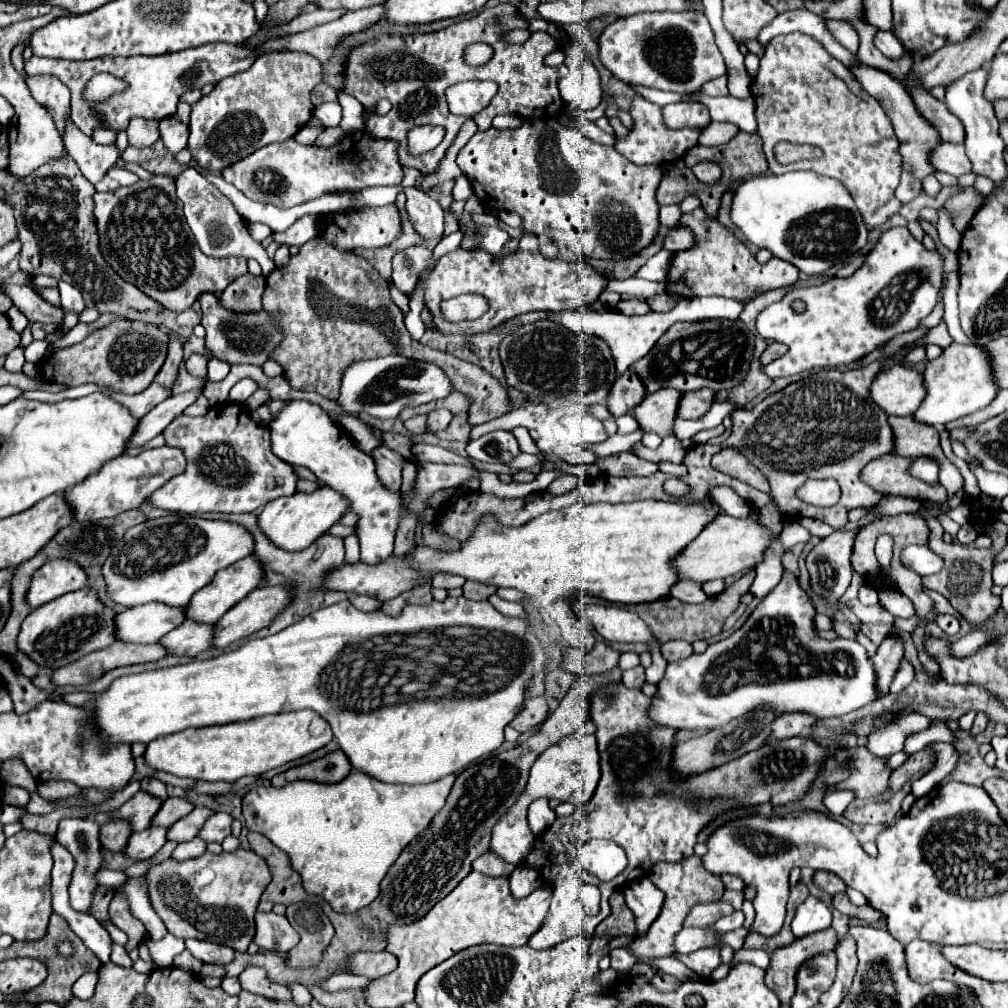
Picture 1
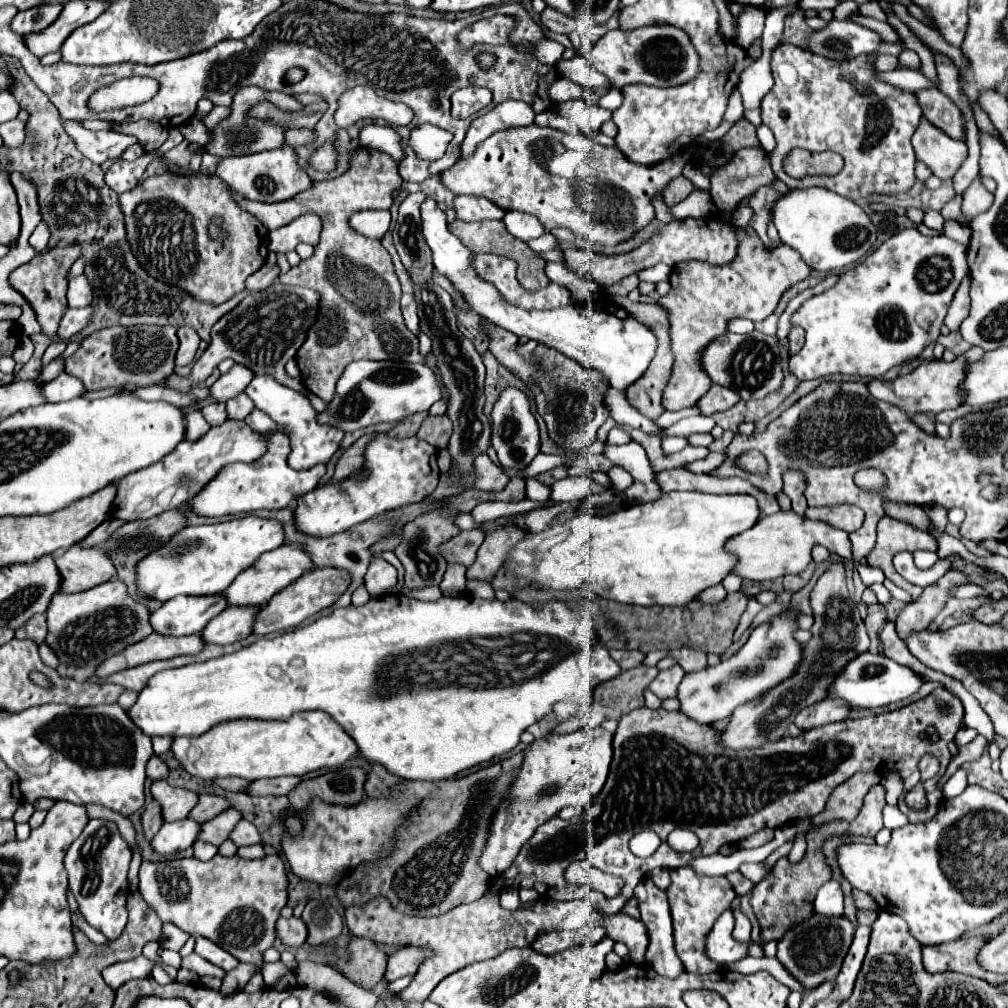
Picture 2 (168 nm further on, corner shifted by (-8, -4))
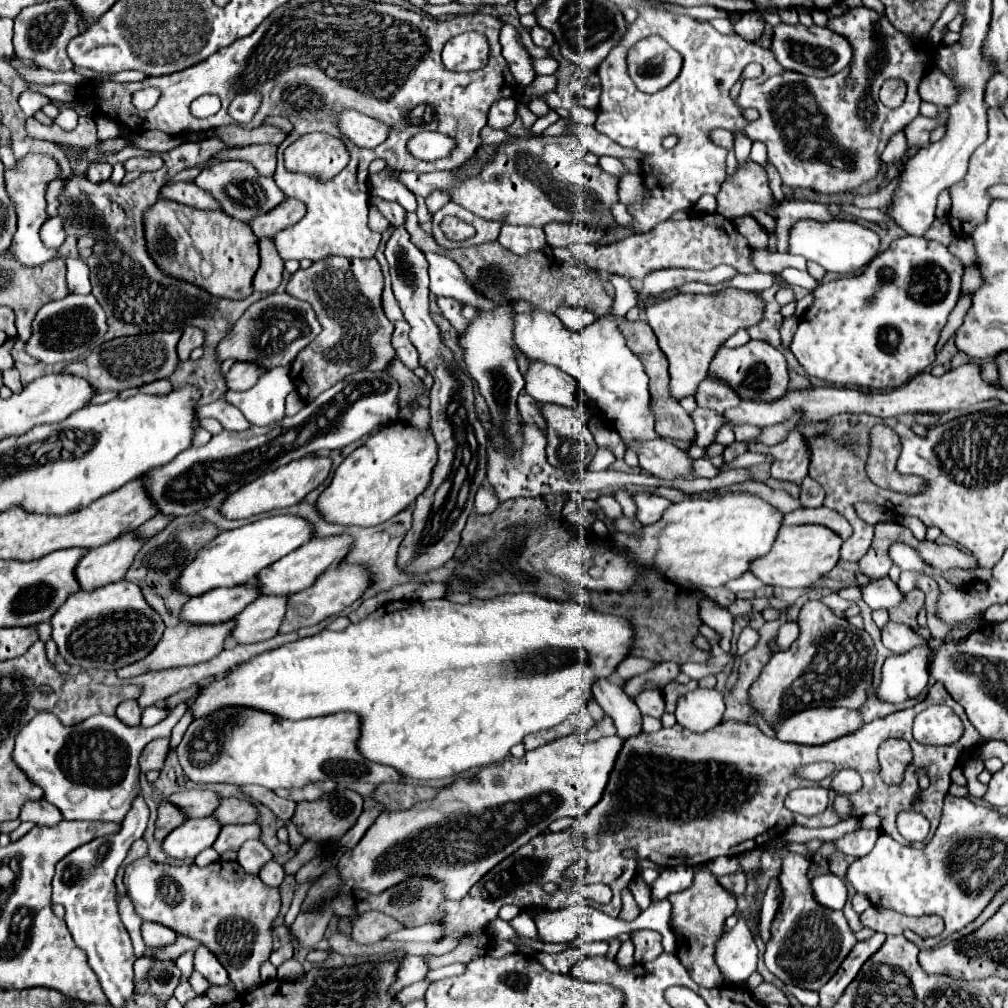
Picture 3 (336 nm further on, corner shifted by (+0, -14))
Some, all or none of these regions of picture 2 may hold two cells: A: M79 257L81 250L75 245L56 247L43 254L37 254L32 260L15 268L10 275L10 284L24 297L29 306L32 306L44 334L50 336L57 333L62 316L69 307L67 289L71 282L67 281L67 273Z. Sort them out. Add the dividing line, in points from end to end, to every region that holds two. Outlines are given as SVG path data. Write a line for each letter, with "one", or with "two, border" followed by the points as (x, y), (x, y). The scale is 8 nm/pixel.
A: one

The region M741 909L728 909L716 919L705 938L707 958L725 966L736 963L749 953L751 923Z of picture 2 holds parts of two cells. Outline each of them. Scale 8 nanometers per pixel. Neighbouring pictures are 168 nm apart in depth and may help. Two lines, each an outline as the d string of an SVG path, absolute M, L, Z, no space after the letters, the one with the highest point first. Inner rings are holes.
M728 909L716 919L712 930L705 938L705 953L707 958L725 966L730 963L736 963L746 957L749 953L748 944L741 945L733 939L733 931L736 925L736 919L733 909Z
M741 909L733 911L734 917L736 919L736 925L733 931L733 939L741 945L748 944L751 941L751 923L749 918L741 912Z

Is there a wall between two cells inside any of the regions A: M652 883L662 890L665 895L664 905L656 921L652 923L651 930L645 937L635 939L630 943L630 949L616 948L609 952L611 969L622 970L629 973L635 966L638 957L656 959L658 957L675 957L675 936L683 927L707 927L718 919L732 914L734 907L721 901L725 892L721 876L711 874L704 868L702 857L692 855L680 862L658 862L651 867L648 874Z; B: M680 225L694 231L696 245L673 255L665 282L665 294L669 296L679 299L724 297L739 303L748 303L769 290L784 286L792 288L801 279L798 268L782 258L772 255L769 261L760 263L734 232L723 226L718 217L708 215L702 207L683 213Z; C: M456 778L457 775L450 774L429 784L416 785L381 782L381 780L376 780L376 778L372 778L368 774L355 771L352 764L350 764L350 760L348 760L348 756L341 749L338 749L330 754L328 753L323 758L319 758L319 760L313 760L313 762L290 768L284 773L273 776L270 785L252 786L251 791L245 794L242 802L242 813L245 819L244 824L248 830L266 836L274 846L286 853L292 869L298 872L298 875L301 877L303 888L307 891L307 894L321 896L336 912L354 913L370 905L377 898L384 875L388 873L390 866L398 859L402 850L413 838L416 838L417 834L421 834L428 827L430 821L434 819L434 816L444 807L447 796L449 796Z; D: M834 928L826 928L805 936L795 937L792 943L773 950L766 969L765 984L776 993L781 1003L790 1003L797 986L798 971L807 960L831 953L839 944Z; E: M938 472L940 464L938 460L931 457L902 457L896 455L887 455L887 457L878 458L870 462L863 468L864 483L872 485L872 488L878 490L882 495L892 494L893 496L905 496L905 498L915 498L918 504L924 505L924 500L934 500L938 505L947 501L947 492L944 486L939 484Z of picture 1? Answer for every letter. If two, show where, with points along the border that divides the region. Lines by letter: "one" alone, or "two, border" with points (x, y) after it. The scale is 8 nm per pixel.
A: two, border (720, 901), (697, 903), (683, 920), (683, 926)
B: one
C: two, border (353, 769), (345, 777), (331, 784), (303, 779), (278, 788), (270, 784)
D: one
E: two, border (913, 459), (907, 468), (910, 476), (926, 484), (939, 484)

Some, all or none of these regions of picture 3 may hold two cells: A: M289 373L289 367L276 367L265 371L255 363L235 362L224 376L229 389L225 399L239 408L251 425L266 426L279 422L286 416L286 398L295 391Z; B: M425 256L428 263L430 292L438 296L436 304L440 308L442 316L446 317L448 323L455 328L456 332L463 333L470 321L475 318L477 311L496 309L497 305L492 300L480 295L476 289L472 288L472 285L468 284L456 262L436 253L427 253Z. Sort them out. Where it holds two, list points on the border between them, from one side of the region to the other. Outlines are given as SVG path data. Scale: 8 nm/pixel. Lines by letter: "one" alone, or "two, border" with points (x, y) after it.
A: two, border (264, 370), (255, 384), (248, 389), (242, 391), (229, 390)
B: two, border (438, 297), (448, 296), (463, 303), (468, 303), (476, 311)

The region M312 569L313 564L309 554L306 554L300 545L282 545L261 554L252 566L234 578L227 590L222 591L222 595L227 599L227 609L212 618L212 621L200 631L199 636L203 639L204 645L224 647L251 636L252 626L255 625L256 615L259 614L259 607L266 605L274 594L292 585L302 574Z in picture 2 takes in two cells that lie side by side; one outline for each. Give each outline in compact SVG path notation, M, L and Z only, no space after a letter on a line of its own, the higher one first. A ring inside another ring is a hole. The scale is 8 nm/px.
M282 545L261 554L252 566L234 578L227 590L222 591L222 595L226 596L227 607L261 607L266 605L274 594L292 585L302 574L312 569L313 564L309 554L306 554L300 545Z
M227 607L200 631L204 645L227 646L251 636L259 607Z

